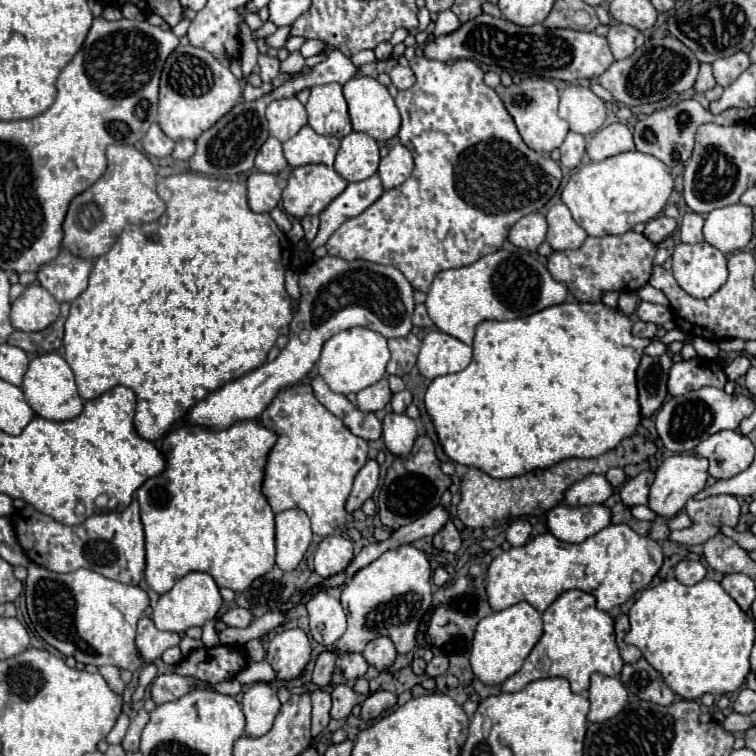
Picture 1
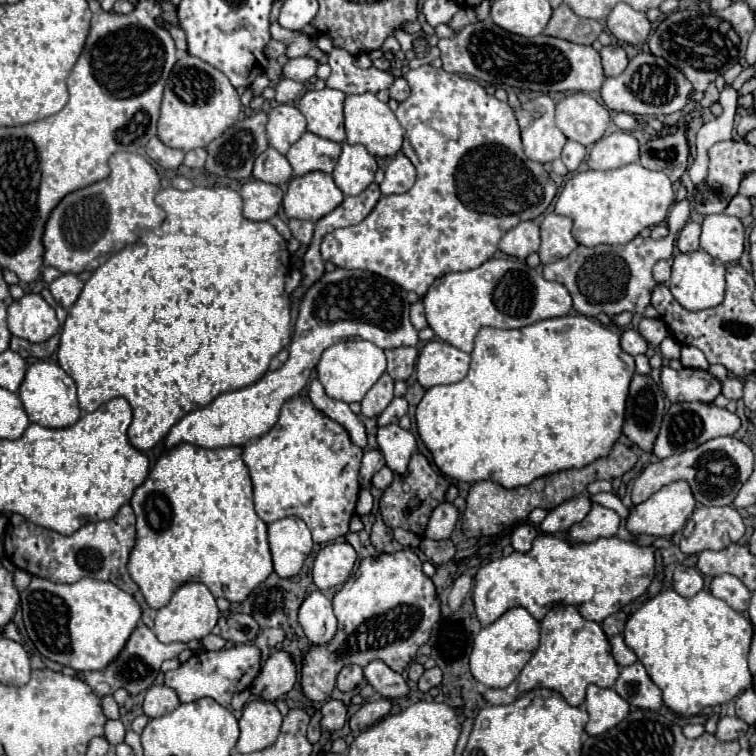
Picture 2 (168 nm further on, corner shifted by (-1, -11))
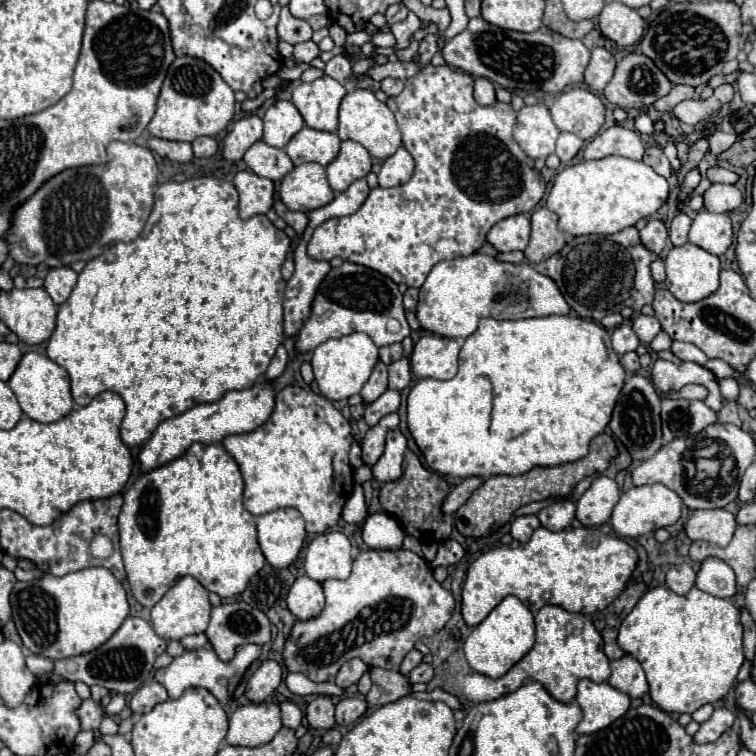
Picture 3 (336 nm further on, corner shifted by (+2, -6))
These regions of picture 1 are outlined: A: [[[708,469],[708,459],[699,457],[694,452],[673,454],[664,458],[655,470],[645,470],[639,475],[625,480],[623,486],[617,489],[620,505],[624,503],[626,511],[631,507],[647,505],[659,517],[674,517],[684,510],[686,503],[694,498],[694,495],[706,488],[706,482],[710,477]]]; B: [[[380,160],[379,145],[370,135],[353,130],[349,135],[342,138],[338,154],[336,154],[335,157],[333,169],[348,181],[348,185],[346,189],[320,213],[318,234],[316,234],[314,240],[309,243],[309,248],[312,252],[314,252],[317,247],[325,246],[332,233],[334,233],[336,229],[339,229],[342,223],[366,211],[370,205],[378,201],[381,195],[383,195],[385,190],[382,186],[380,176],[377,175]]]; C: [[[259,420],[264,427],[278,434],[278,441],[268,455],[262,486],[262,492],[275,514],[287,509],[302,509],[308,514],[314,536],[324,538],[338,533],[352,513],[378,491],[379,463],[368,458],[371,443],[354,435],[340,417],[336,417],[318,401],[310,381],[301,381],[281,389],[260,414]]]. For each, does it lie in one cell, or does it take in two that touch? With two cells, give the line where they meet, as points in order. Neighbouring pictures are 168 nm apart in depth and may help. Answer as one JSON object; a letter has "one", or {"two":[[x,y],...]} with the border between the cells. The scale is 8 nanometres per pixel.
{"A":{"two":[[655,470],[654,478],[649,486],[647,505]]},"B":{"two":[[376,174],[372,174],[362,180],[348,182]]},"C":{"two":[[369,460],[355,475],[351,489],[347,494],[344,509],[349,517]]}}

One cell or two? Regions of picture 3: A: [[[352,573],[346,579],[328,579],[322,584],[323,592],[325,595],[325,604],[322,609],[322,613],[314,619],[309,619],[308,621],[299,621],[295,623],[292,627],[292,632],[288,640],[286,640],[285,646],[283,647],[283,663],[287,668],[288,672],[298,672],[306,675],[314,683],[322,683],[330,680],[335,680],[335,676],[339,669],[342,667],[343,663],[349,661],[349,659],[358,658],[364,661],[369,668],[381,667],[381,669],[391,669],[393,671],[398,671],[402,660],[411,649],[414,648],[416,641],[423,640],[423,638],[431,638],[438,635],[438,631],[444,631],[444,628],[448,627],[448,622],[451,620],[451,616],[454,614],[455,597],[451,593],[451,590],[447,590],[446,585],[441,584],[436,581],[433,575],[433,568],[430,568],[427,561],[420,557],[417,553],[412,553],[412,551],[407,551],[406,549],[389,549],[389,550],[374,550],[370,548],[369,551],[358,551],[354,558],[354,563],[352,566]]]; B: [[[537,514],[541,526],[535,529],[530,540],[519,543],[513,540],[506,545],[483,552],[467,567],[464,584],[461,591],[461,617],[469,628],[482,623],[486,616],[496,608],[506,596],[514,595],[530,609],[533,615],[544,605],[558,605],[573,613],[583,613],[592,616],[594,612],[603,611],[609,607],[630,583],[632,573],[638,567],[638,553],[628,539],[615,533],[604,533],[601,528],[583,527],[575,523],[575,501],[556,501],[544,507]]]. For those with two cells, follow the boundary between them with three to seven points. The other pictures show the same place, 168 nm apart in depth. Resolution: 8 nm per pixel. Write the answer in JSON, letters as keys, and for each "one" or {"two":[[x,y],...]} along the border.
{"A":"one","B":{"two":[[574,524],[561,530],[551,530],[540,526]]}}

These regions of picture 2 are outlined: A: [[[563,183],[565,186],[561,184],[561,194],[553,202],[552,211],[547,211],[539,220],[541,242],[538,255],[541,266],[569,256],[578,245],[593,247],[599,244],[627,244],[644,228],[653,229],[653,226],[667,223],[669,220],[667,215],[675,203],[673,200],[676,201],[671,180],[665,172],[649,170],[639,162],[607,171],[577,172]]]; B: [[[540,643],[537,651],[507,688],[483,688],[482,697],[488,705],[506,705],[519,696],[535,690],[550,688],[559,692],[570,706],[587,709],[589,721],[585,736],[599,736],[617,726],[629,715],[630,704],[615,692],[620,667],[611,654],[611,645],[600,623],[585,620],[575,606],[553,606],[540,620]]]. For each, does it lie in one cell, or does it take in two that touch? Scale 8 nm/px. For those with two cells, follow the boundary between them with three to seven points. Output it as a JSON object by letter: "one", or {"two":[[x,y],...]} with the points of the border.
{"A":{"two":[[552,210],[554,213],[565,215],[572,221],[572,238],[578,244]]},"B":{"two":[[613,687],[600,687],[595,683],[591,683],[585,689],[583,706]]}}

